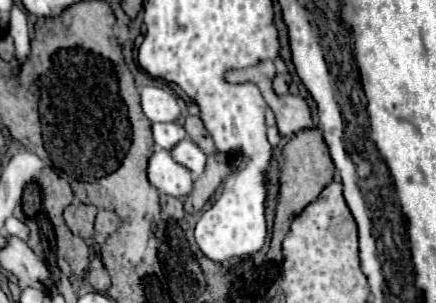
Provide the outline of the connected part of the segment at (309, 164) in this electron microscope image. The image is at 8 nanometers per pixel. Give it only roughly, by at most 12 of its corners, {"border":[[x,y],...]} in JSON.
{"border":[[320,127],[284,147],[274,235],[266,259],[282,261],[290,223],[334,179]]}

